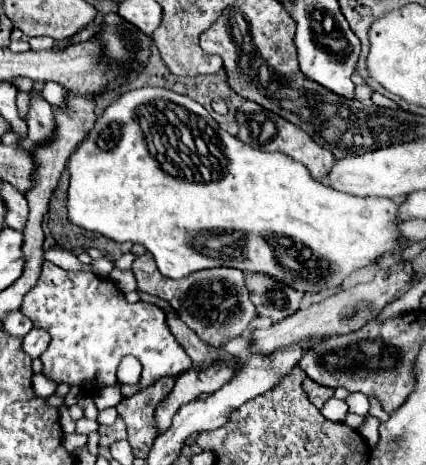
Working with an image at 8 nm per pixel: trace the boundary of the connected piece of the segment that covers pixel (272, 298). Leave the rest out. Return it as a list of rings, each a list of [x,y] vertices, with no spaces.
[[[249,272],[245,276],[245,284],[259,316],[269,316],[273,322],[277,322],[299,310],[303,292],[289,288],[277,278],[259,272]]]

